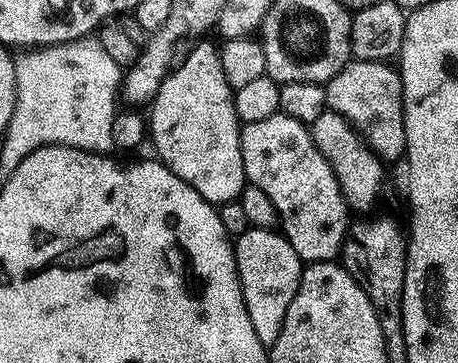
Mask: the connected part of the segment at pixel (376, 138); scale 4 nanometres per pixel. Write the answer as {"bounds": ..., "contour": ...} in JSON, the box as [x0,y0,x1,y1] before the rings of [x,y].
{"bounds":[326,59,407,162],"contour":[[[351,59],[349,63],[330,81],[326,82],[326,101],[329,108],[344,115],[350,124],[365,137],[385,162],[401,162],[407,150],[406,97],[403,89],[403,75],[393,64],[384,61],[359,61]]]}

